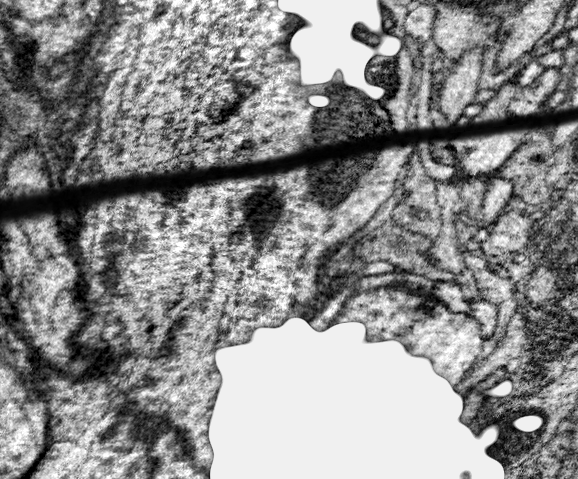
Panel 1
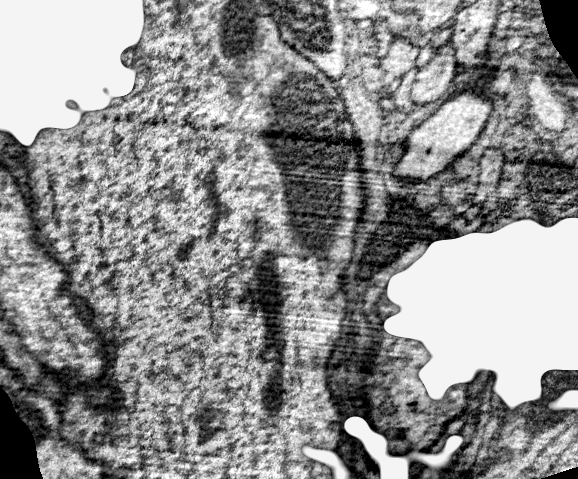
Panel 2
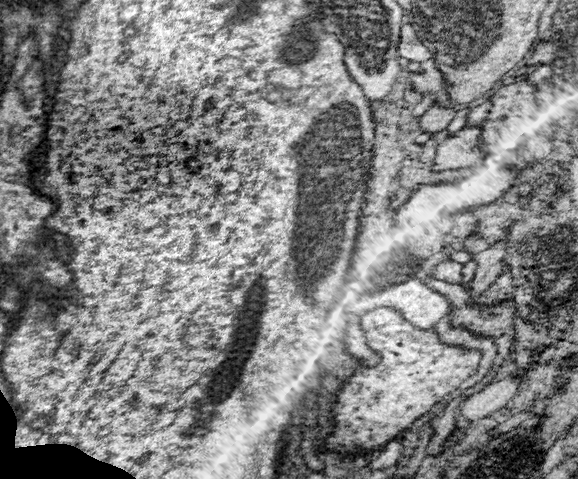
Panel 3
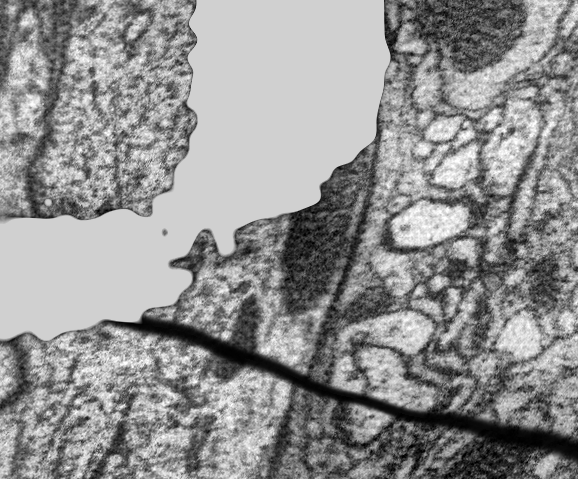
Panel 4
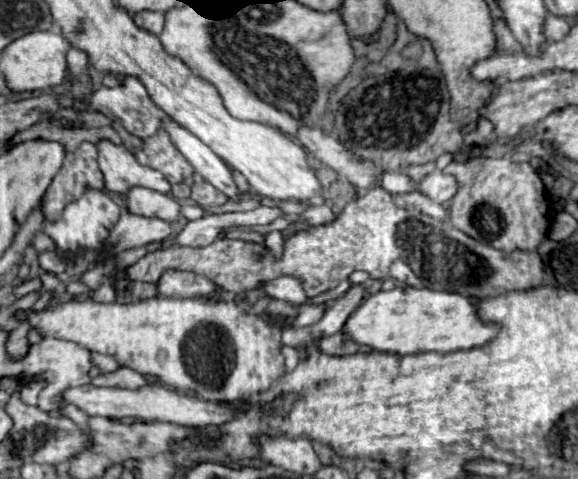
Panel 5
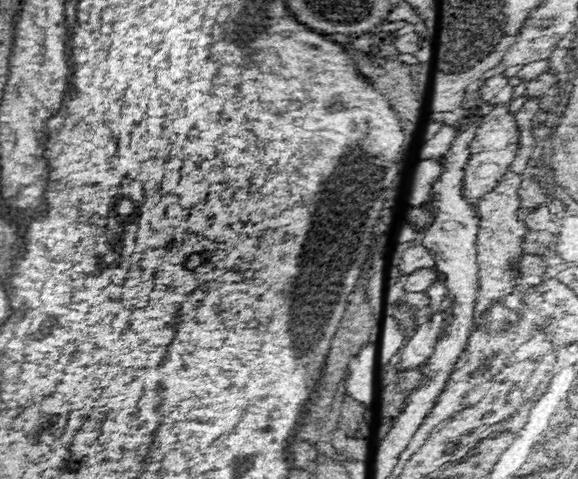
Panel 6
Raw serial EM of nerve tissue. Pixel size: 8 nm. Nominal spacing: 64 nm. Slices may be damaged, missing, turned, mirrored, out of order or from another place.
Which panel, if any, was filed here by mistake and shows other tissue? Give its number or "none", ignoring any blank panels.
5

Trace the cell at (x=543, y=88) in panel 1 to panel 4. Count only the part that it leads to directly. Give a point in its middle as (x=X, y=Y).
(x=503, y=159)

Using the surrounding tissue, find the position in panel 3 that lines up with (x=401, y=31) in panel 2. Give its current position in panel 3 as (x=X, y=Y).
(x=447, y=85)

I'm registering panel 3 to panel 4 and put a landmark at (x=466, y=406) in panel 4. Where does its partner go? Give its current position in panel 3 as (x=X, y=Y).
(x=477, y=379)

